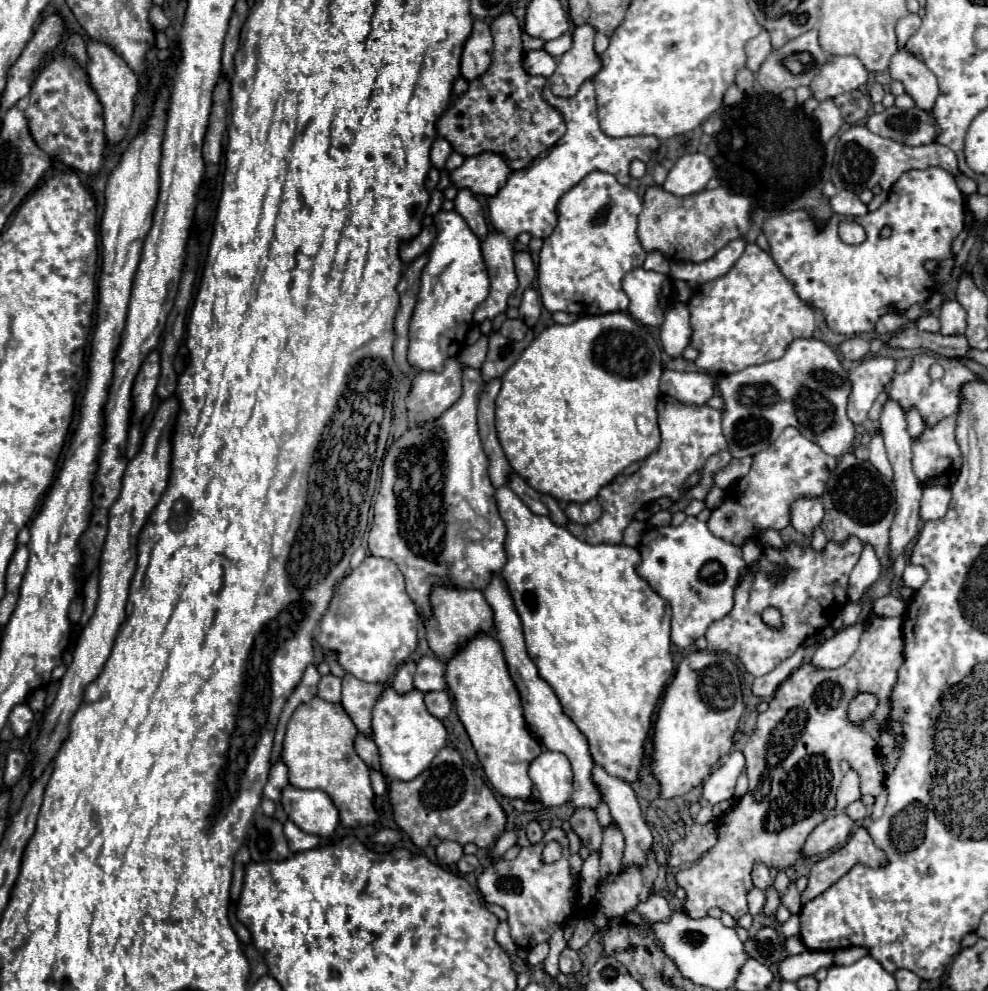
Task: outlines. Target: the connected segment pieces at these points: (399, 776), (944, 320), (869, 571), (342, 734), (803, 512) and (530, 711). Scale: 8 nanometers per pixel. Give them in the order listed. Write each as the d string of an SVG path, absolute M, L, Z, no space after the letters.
M384 686L372 708L372 730L374 742L380 750L382 772L390 780L412 780L436 756L440 748L446 744L446 728L444 724L432 716L424 706L424 694L420 690L410 690L406 694L398 694L392 686Z
M944 300L940 308L940 324L942 334L964 334L966 330L966 312L956 300Z
M866 544L866 548L862 550L862 556L858 560L858 564L854 566L854 570L850 572L850 586L848 586L848 600L854 602L858 598L862 598L862 594L876 582L876 578L880 576L880 560L876 550Z
M318 696L300 704L286 730L282 760L288 766L288 780L296 788L324 790L340 814L344 828L358 828L374 822L378 810L374 806L374 792L370 786L370 770L354 750L358 736L356 726L344 712L342 704L320 700Z
M802 496L802 498L796 498L790 506L790 516L792 516L792 526L810 536L812 530L816 526L820 526L820 520L824 516L824 508L822 508L822 502L818 498L808 498L808 496Z
M494 574L488 582L488 586L482 590L486 602L492 608L494 614L494 630L496 630L496 640L500 642L502 650L504 650L504 658L510 670L510 676L520 692L522 698L522 706L524 706L524 718L526 724L530 728L530 732L548 748L548 750L556 750L568 756L568 760L572 762L572 770L574 770L574 796L572 796L572 804L574 808L586 806L586 808L596 808L600 802L600 792L598 788L592 784L590 776L592 776L592 766L594 760L588 752L588 744L584 740L584 736L580 734L580 730L572 724L572 720L562 712L562 706L556 698L556 694L552 692L550 684L544 682L538 674L536 664L532 662L532 658L526 652L526 644L524 644L524 634L522 634L522 624L520 624L520 616L516 612L516 606L512 604L512 596L508 596L508 588L502 580L500 574Z

